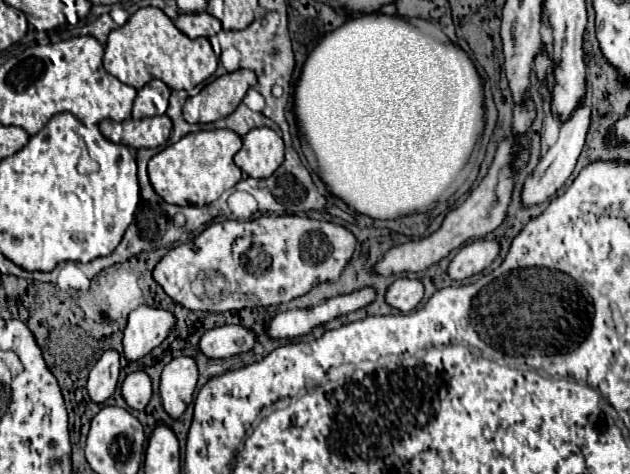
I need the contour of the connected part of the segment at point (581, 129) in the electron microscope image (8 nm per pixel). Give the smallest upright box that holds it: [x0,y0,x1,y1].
[521,94,591,206]

